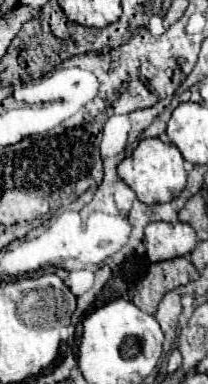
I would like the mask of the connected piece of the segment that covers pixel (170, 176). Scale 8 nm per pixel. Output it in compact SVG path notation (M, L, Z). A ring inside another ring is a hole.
M143 138L131 156L123 158L117 166L119 178L137 194L143 204L161 204L177 198L187 184L187 172L183 168L185 160L175 144L161 142L159 138Z

